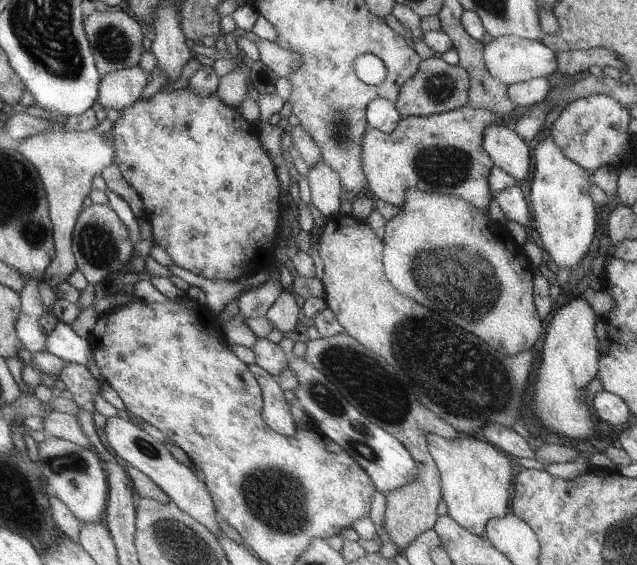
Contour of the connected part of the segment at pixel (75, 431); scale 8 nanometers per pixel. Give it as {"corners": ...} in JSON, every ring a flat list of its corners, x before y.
{"corners":[[50,411,48,416,44,418,43,428,47,436,66,439,89,449,93,448,91,440,84,432,83,426,76,415,60,411]]}

